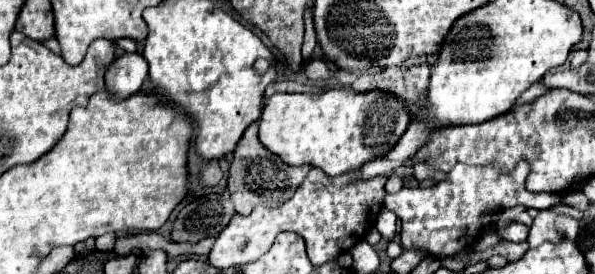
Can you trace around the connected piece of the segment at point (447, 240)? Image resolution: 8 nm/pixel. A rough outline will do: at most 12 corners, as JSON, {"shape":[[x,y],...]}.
{"shape":[[526,159],[454,167],[430,187],[384,197],[405,250],[452,257],[514,205],[548,209],[530,193]]}

